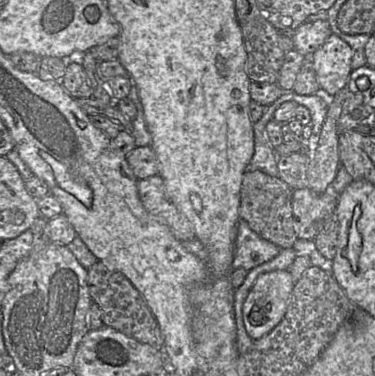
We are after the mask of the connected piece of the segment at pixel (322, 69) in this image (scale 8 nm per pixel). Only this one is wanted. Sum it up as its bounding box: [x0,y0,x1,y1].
[310,34,352,97]

